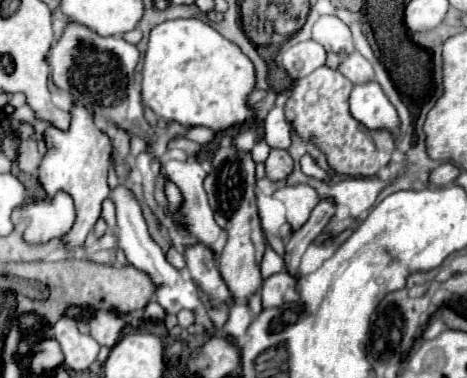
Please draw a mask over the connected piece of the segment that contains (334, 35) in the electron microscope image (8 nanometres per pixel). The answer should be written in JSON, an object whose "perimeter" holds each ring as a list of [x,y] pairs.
{"perimeter":[[[320,16],[312,28],[312,40],[322,44],[326,52],[346,56],[354,52],[350,28],[338,16]]]}

